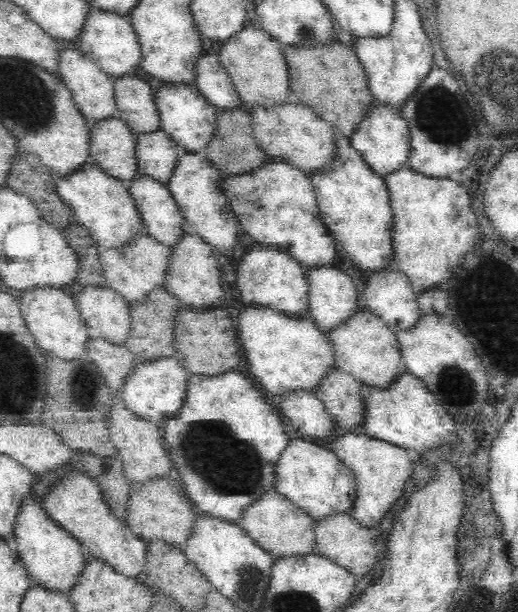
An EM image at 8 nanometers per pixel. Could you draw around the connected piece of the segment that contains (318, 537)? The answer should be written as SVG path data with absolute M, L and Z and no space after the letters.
M338 511L319 519L313 519L315 548L314 550L326 558L340 563L353 572L356 578L362 578L376 569L378 562L377 547L372 529L365 527L348 512Z

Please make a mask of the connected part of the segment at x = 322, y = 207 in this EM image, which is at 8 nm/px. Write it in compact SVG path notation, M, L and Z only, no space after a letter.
M334 129L335 153L331 163L323 169L314 169L308 174L310 184L315 192L316 204L321 214L321 219L332 236L334 242L342 244L342 251L352 262L352 266L361 270L374 272L380 267L392 267L391 240L389 235L391 225L391 208L389 194L383 181L383 177L374 172L370 166L364 162L362 155L350 144L346 135L341 135Z

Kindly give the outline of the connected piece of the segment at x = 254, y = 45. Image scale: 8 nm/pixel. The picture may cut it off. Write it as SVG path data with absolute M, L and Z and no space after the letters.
M247 19L240 30L220 43L220 52L216 54L219 64L228 73L244 106L276 106L288 101L289 78L281 45L260 29L258 22Z

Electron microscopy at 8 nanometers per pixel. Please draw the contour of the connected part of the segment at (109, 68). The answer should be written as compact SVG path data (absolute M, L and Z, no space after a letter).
M90 6L90 10L83 18L82 28L75 45L112 78L124 73L134 75L138 70L140 45L131 22L125 15Z

